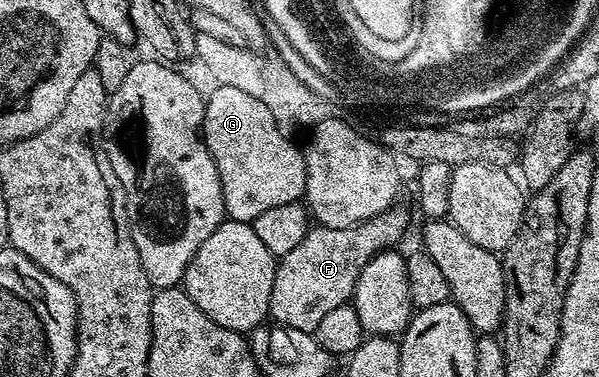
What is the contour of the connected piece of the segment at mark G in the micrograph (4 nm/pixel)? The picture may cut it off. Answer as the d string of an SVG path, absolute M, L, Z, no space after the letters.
M217 85L216 91L207 95L204 104L204 129L202 137L208 145L210 156L218 168L218 176L222 184L224 197L224 213L233 222L251 224L255 218L262 216L270 208L278 208L278 204L299 202L304 198L306 188L306 164L304 150L296 147L291 137L278 130L278 124L271 116L270 109L260 98L241 92L239 88Z

